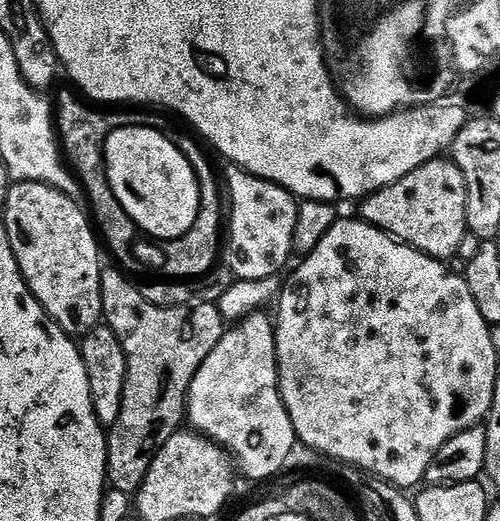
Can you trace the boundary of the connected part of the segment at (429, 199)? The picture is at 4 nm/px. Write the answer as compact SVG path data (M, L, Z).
M438 159L415 167L394 185L371 193L360 202L360 220L390 233L392 237L410 245L428 257L450 259L467 238L465 212L467 211L467 183L463 171L452 159Z

